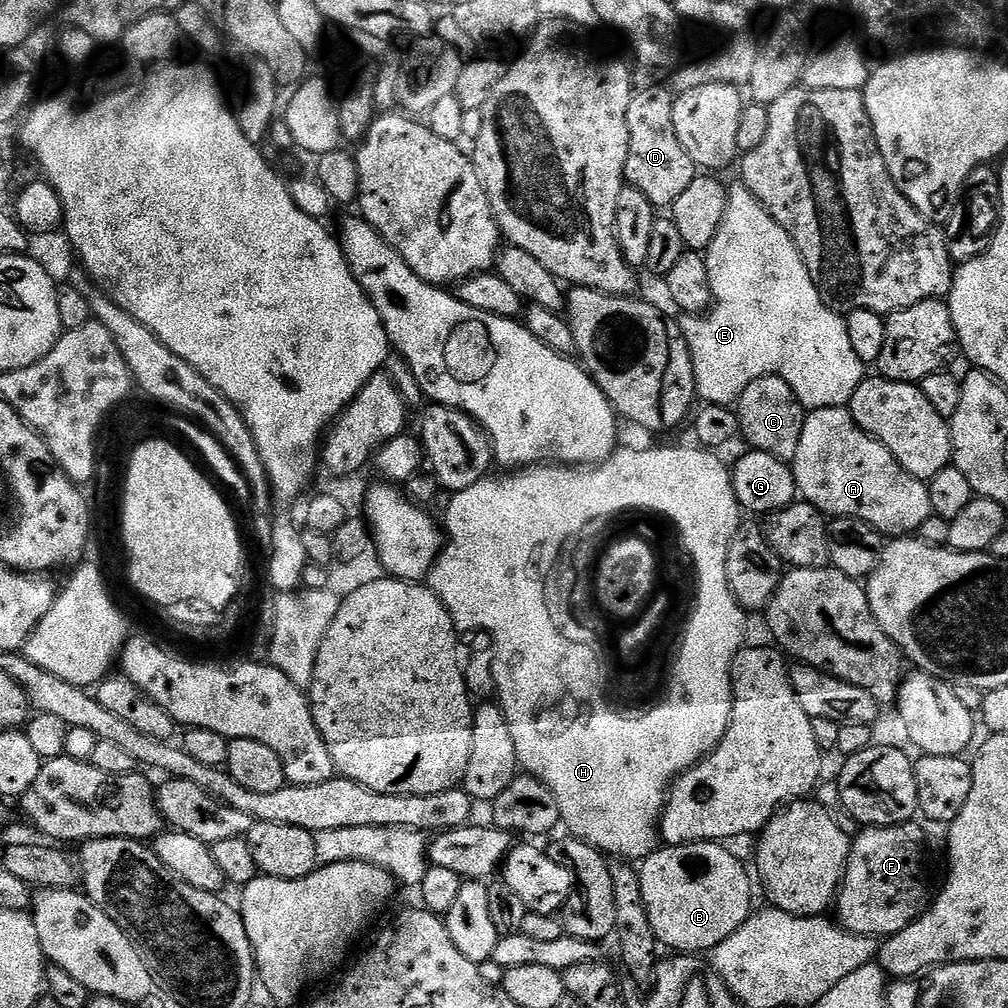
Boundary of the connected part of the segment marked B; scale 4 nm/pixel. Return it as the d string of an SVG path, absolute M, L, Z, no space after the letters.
M720 842L657 847L644 857L638 871L650 926L657 941L672 948L668 950L673 953L711 953L754 911L753 877L744 863L728 854Z

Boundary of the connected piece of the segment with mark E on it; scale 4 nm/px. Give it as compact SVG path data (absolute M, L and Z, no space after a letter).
M736 182L733 188L731 185L727 189L727 204L722 224L718 226L718 232L714 234L710 246L706 249L704 265L708 271L708 289L712 292L712 305L703 314L688 314L683 317L684 320L679 321L680 329L692 355L696 395L703 403L735 405L742 390L746 390L746 386L750 386L750 382L754 382L754 378L763 376L782 378L782 382L786 382L786 386L790 386L790 390L794 390L798 402L806 410L842 408L851 401L854 390L858 390L860 383L866 379L866 365L858 358L858 354L854 354L850 334L846 334L844 316L836 313L839 311L833 310L824 303L820 292L810 278L810 270L806 270L806 262L802 262L802 254L798 254L798 246L794 246L790 234L786 234L786 230L782 230L782 226L778 226L778 222L774 222L774 218L760 205L758 198L754 198L754 194L750 194L750 190L742 182Z

